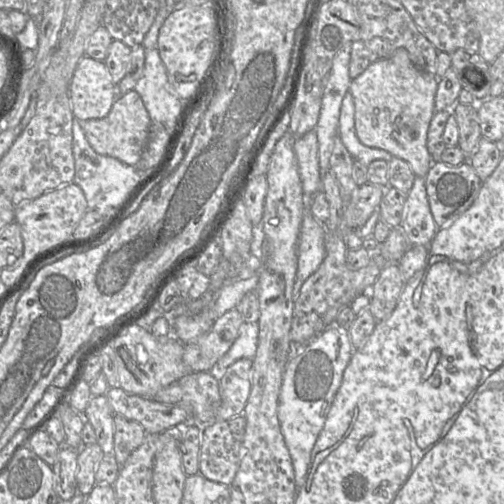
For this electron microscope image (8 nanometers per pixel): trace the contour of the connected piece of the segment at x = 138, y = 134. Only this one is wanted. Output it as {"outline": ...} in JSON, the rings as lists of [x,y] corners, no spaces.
{"outline":[[[135,90],[117,99],[106,117],[79,122],[89,144],[97,153],[114,157],[130,166],[135,166],[141,159],[152,123],[141,96]]]}

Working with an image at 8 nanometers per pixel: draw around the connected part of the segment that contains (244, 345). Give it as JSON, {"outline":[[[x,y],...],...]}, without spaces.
{"outline":[[[243,322],[239,328],[237,339],[231,348],[212,367],[210,373],[217,380],[220,380],[226,369],[241,358],[254,359],[259,342],[258,322]]]}

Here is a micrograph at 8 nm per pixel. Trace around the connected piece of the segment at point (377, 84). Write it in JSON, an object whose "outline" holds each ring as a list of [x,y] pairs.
{"outline":[[[399,48],[392,55],[376,60],[355,79],[352,79],[349,91],[355,105],[355,131],[362,144],[383,149],[395,157],[405,160],[415,176],[425,177],[433,163],[427,148],[427,134],[431,119],[435,113],[435,96],[438,78],[416,67],[406,49]]]}

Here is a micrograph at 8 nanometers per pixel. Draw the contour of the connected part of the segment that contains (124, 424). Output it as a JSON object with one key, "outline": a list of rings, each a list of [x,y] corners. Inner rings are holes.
{"outline":[[[114,414],[114,456],[120,466],[142,444],[145,436],[146,431],[140,423]]]}

